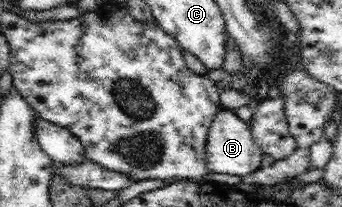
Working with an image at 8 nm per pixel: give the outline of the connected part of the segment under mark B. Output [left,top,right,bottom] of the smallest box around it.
[206,109,262,175]

